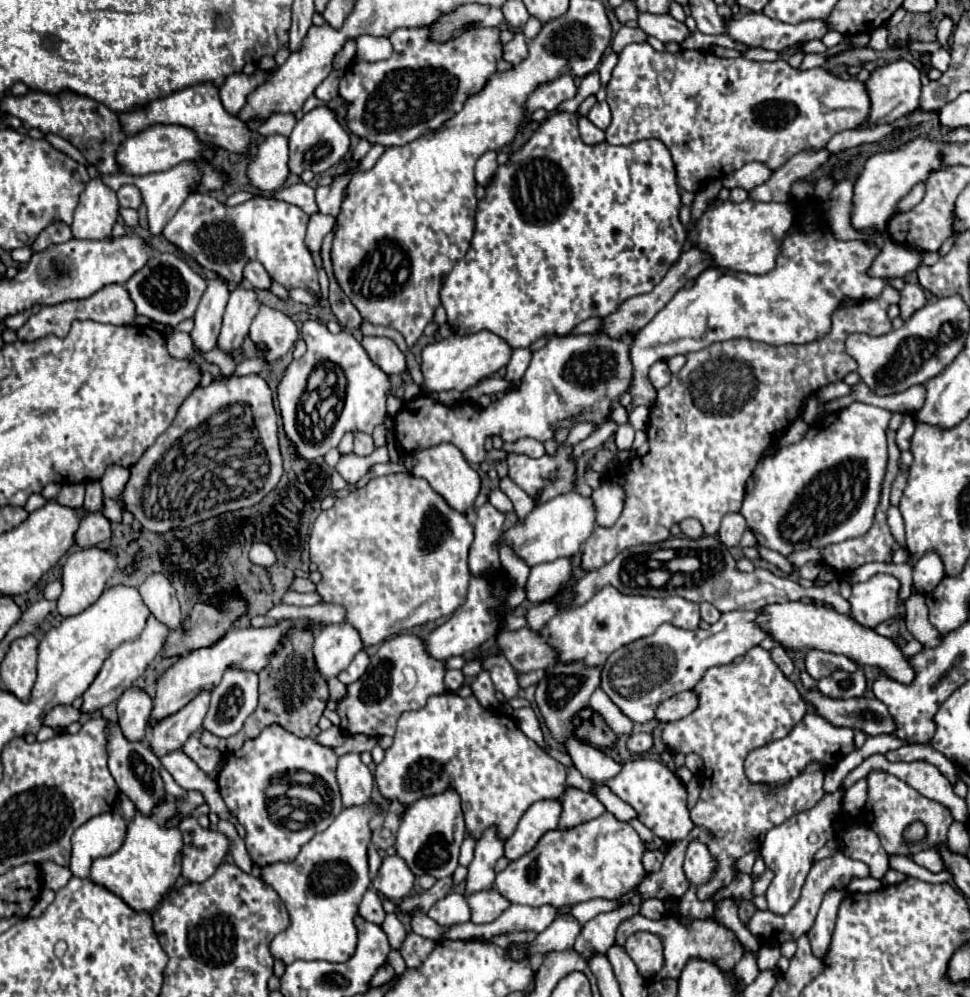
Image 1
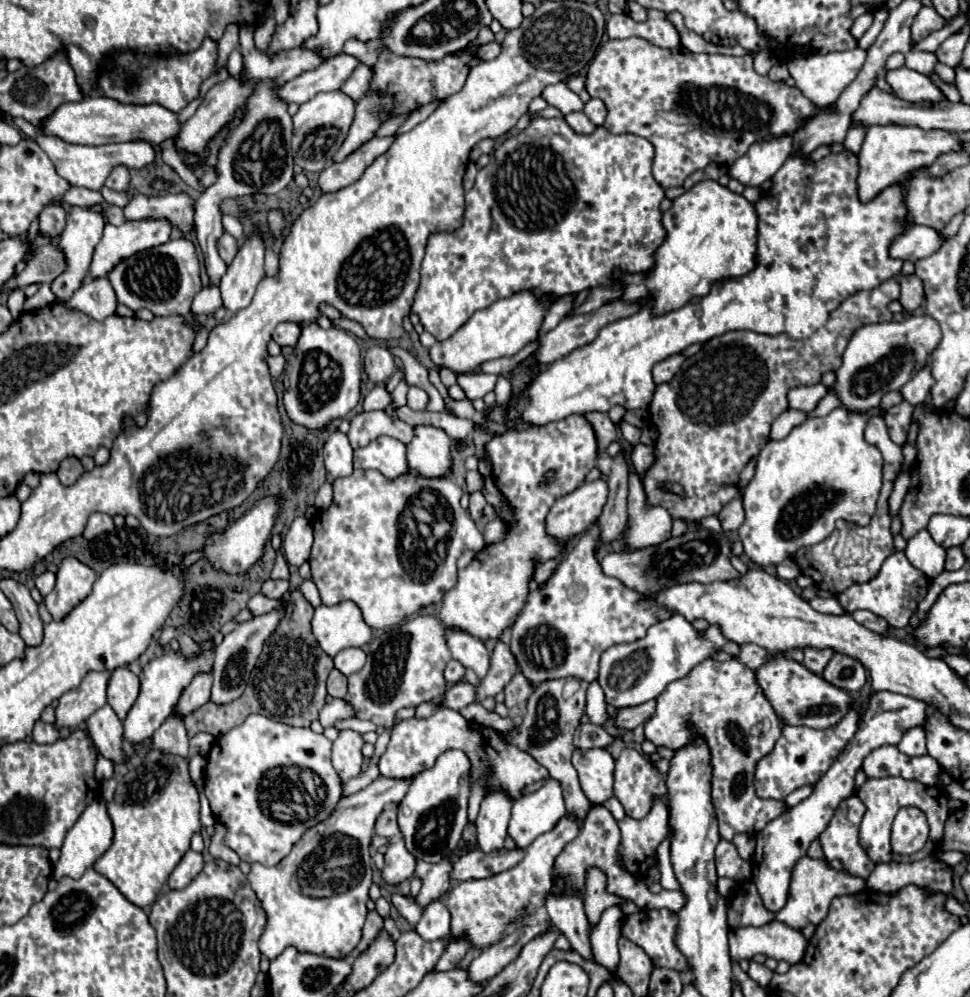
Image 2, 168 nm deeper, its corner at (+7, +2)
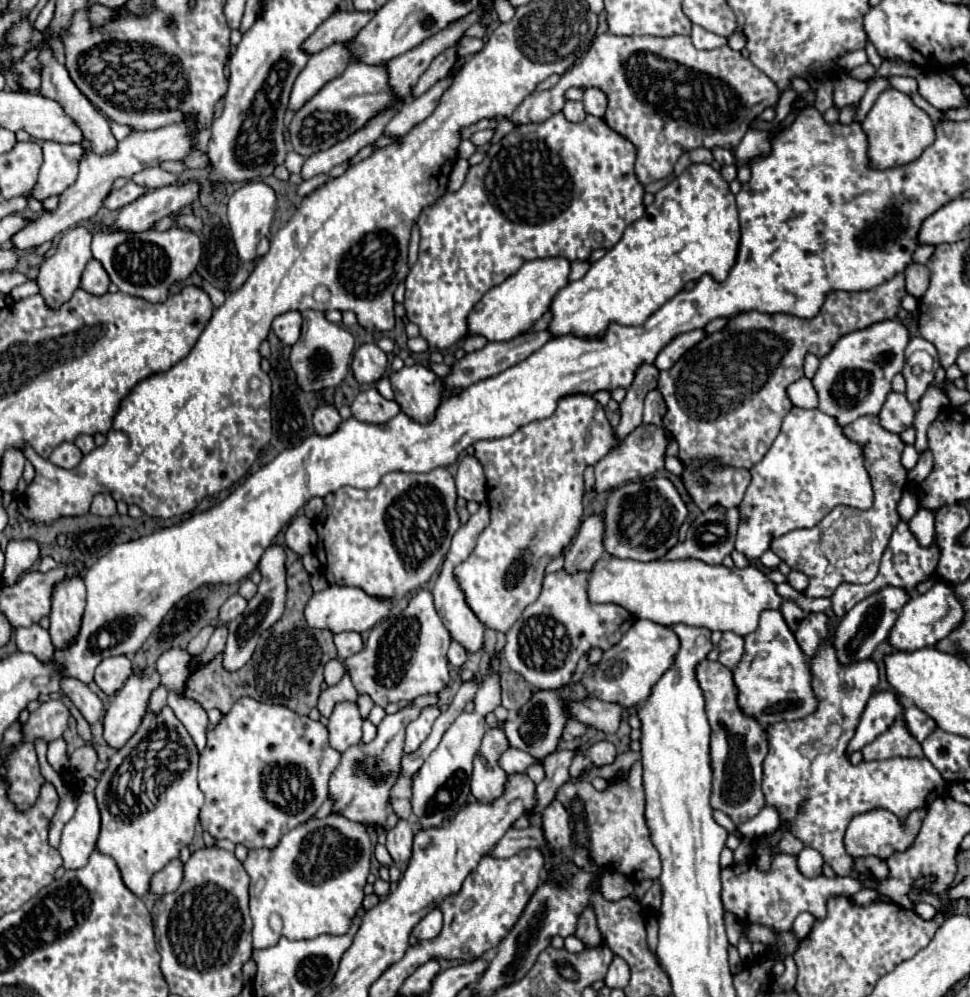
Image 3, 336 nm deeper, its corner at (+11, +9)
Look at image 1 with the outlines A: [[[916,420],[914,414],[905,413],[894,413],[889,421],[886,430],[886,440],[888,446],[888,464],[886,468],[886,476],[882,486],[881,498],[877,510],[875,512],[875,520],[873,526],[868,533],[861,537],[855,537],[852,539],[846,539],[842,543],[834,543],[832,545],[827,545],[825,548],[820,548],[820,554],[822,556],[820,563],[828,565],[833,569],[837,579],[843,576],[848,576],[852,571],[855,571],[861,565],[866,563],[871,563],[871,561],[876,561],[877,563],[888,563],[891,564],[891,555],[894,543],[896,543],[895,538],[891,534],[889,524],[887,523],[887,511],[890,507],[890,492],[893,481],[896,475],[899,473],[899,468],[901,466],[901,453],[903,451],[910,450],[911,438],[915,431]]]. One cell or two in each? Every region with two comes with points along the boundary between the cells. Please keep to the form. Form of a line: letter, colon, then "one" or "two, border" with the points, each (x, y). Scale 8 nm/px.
A: two, border (903, 415), (900, 425), (895, 432), (895, 445), (901, 452)

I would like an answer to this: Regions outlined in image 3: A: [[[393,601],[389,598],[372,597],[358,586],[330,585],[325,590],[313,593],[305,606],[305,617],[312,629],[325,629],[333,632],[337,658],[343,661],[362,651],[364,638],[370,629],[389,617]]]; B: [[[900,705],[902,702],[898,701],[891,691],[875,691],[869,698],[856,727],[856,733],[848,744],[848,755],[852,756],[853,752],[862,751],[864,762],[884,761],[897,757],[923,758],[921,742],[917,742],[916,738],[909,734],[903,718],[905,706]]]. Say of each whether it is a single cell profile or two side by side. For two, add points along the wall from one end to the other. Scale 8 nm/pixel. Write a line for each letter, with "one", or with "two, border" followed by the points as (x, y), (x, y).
A: two, border (364, 634), (347, 630), (338, 632), (335, 635)
B: two, border (902, 717), (898, 717), (860, 750)

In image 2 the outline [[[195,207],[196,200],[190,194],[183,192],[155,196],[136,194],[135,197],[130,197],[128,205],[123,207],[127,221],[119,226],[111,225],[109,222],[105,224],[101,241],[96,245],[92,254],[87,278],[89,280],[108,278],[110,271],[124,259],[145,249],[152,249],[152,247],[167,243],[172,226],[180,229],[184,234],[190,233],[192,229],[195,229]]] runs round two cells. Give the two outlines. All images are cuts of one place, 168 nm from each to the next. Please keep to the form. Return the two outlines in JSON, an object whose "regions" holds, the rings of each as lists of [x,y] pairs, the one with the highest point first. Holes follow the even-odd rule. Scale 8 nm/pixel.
{"regions":[[[[186,193],[136,194],[123,207],[127,220],[165,220],[184,234],[195,229],[196,200]]],[[[127,220],[122,225],[115,226],[111,223],[105,224],[101,241],[94,248],[90,266],[88,268],[87,278],[89,280],[108,278],[108,274],[116,265],[120,264],[124,259],[140,253],[145,249],[152,249],[158,245],[167,243],[170,238],[172,226],[165,220]]]]}

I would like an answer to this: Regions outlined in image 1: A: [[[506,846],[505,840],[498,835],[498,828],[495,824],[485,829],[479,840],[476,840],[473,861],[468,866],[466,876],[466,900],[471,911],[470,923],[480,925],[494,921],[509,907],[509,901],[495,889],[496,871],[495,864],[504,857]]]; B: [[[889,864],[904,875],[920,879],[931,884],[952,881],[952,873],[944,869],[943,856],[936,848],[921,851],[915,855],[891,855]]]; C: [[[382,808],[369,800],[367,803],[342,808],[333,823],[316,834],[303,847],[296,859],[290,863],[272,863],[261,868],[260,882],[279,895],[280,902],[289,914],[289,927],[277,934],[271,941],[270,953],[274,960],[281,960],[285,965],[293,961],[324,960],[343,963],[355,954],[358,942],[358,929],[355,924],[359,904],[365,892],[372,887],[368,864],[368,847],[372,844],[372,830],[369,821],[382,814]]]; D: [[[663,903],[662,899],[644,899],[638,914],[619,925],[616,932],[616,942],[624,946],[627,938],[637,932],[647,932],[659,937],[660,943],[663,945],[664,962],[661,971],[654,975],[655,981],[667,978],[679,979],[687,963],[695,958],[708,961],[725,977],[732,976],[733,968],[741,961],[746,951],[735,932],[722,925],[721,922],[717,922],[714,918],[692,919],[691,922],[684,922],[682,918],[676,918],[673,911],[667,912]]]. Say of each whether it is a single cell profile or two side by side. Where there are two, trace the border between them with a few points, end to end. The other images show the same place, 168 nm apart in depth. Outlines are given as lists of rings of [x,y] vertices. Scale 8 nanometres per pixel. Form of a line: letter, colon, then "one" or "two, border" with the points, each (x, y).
A: two, border (494, 889), (479, 890), (466, 896)
B: two, border (910, 857), (932, 872), (938, 872), (943, 868)
C: one
D: two, border (666, 912), (656, 919), (638, 914)

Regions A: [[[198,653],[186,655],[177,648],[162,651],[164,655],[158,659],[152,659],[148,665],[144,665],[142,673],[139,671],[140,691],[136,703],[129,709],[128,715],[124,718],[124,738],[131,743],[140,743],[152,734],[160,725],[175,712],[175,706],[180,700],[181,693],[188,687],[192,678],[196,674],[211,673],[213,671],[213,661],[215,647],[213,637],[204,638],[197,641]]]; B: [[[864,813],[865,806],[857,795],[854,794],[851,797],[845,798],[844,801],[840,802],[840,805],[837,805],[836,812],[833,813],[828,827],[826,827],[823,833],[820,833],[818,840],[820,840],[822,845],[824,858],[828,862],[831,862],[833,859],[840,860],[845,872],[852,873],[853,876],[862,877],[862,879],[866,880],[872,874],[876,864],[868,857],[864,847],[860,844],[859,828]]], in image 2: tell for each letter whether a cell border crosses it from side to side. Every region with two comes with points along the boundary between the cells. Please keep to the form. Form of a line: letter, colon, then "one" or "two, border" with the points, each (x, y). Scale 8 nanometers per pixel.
A: one
B: one

